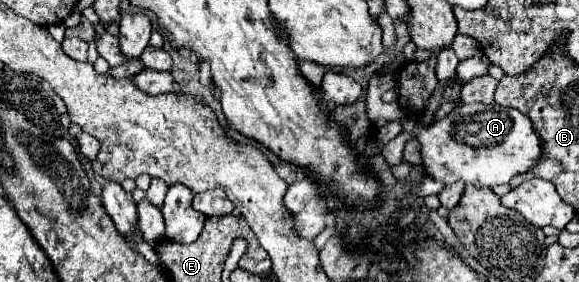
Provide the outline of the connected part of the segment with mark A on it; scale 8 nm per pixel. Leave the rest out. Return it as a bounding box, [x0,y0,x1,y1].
[401,104,544,188]

